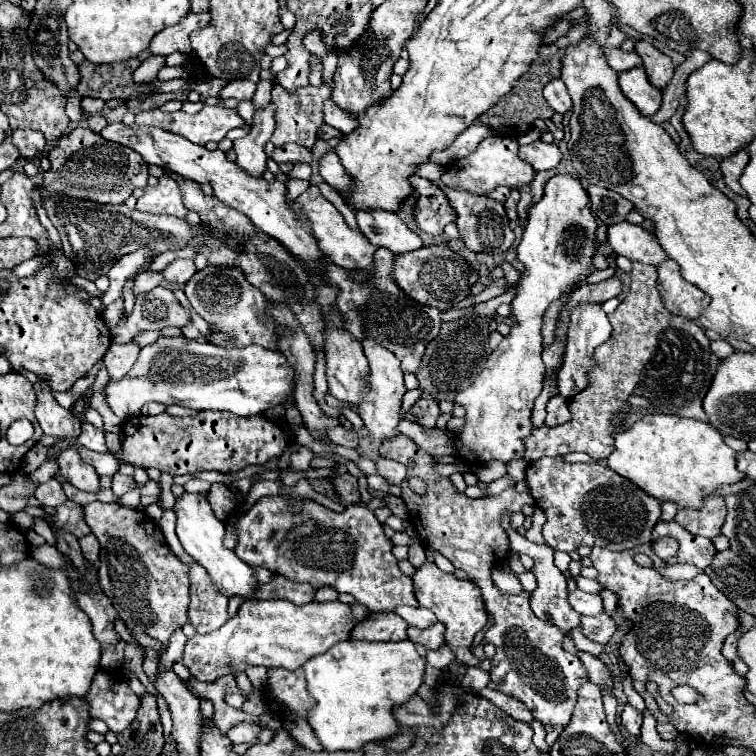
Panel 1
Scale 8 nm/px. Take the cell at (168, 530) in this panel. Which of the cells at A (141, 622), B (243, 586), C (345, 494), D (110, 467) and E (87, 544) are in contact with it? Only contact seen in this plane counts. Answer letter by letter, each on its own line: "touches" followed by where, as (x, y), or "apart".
A: touches (169, 546)
B: touches (179, 539)
C: apart
D: apart
E: apart

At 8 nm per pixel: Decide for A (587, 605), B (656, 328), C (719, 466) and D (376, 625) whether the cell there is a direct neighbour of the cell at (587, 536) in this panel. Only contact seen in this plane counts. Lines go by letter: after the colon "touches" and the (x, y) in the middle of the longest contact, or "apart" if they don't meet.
A: apart
B: touches (544, 456)
C: touches (631, 482)
D: apart

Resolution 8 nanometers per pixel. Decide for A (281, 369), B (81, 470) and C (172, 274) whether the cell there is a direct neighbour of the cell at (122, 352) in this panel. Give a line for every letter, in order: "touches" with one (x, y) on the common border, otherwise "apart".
A: touches (129, 369)
B: apart
C: apart

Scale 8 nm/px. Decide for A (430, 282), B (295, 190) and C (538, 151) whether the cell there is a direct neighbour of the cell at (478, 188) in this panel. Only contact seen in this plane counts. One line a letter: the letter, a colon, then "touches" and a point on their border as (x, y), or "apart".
A: apart
B: apart
C: touches (525, 161)

